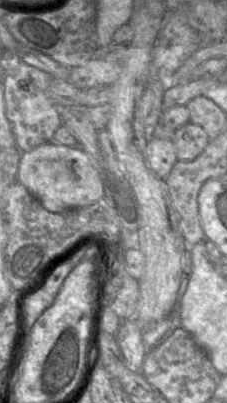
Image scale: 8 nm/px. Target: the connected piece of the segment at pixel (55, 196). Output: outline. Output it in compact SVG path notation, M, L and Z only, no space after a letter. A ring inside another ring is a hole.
M46 143L22 152L17 181L21 183L42 206L59 213L72 208L89 206L104 197L104 187L92 159L81 147Z

